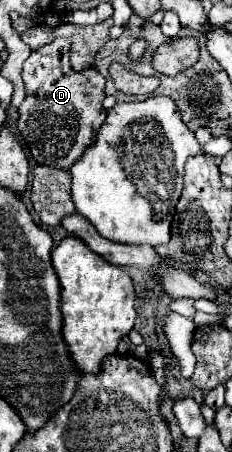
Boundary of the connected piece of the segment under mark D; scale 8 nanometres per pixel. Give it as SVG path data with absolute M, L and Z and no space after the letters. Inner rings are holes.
M55 38L53 42L41 46L39 50L33 50L31 56L23 64L23 82L27 96L23 104L19 106L19 118L17 128L21 132L21 138L31 150L31 156L37 160L37 164L45 164L51 168L69 170L83 152L95 142L97 132L105 120L105 76L97 68L87 68L83 72L75 72L69 66L69 42L63 38Z

